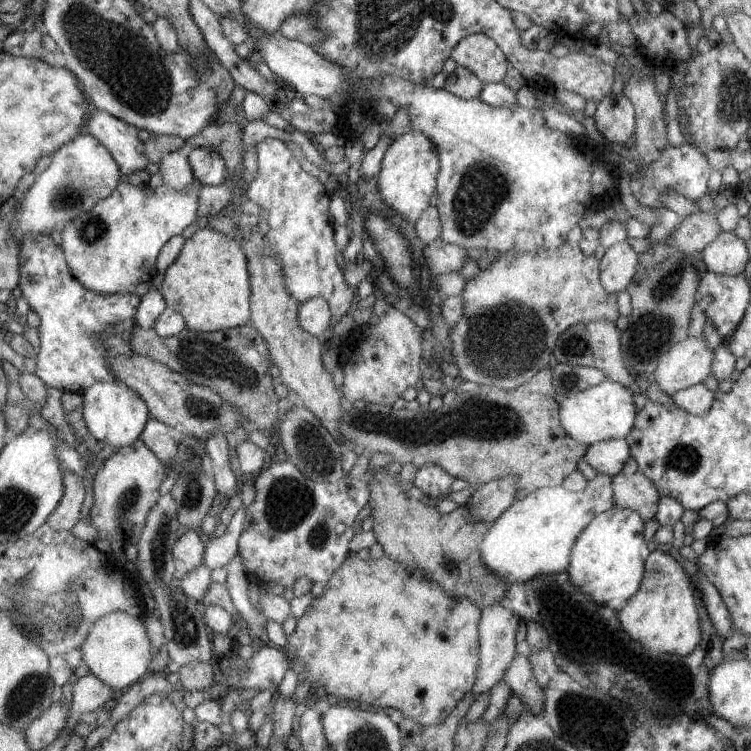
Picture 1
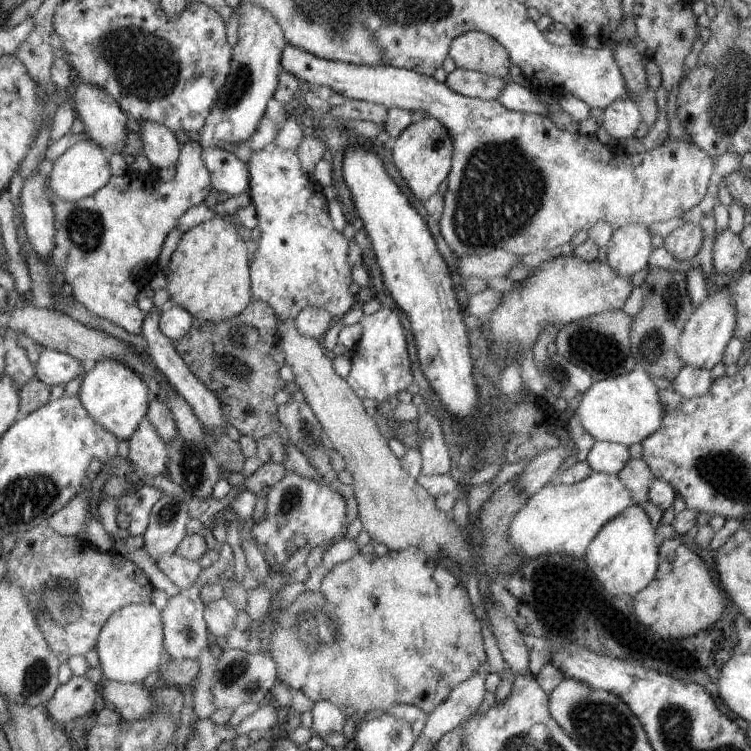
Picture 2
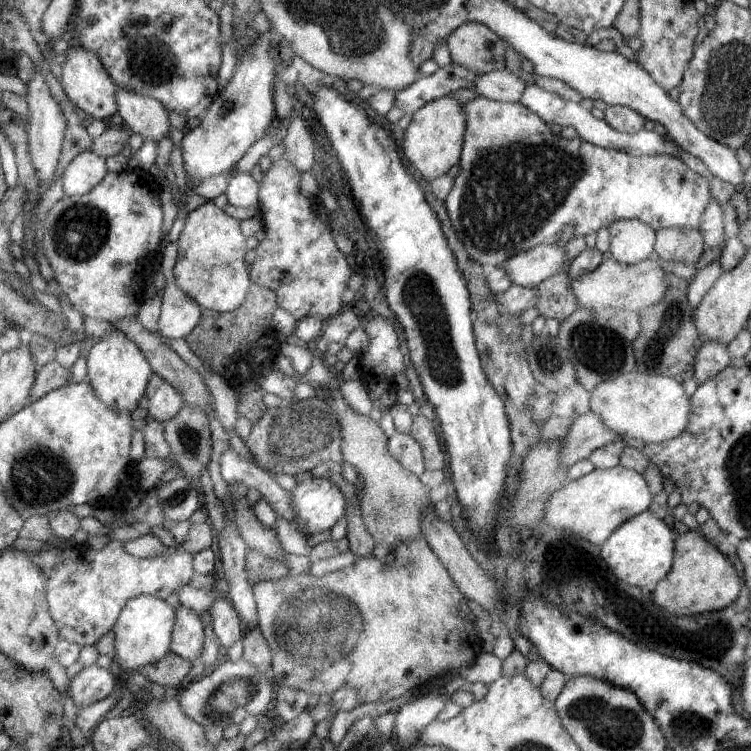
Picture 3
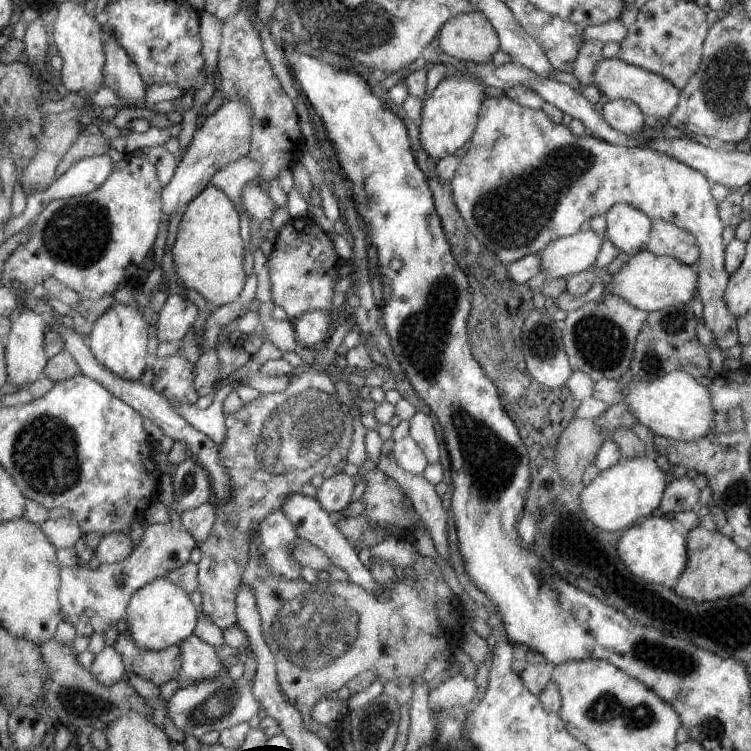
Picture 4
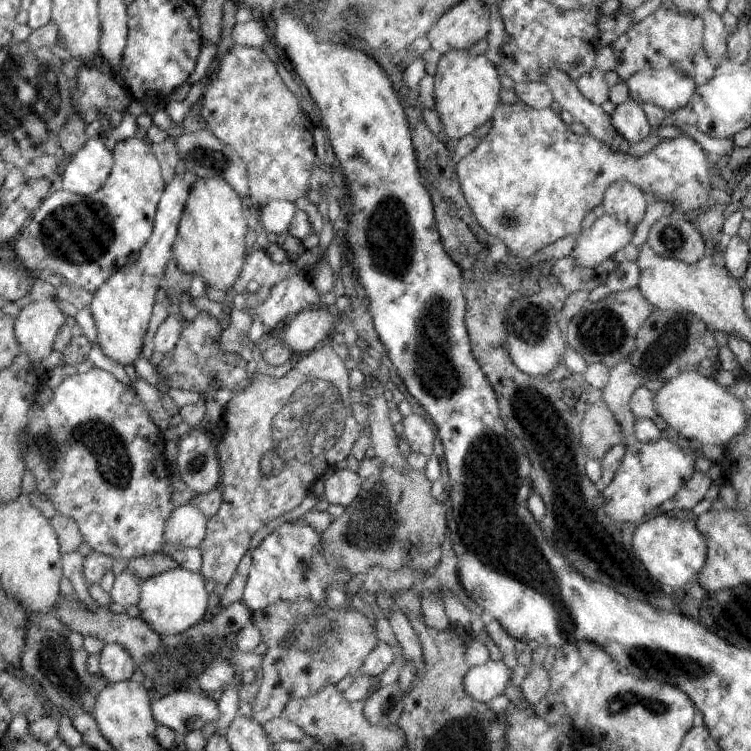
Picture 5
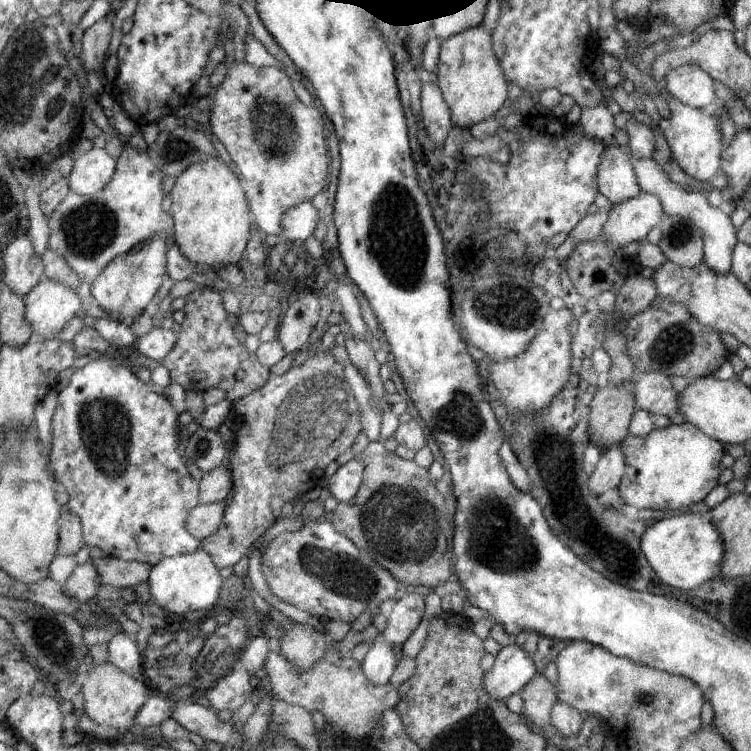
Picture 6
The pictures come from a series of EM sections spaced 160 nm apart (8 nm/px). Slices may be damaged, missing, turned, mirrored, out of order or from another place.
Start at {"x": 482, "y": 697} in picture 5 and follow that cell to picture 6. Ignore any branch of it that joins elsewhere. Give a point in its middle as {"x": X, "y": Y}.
{"x": 513, "y": 668}

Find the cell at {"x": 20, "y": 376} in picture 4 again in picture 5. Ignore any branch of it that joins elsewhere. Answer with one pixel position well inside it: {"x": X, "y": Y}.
{"x": 37, "y": 325}

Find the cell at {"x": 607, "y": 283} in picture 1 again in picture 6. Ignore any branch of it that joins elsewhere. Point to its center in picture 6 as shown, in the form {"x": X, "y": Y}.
{"x": 616, "y": 181}

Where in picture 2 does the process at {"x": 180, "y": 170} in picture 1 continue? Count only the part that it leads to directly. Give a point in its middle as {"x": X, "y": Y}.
{"x": 159, "y": 143}

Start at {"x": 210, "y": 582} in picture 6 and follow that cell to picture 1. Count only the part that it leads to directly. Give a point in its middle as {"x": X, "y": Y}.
{"x": 117, "y": 651}

